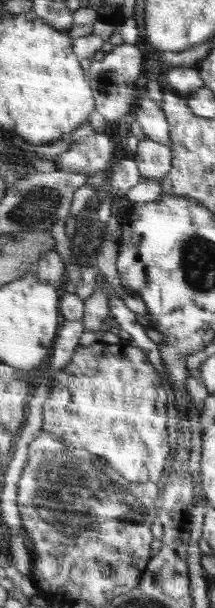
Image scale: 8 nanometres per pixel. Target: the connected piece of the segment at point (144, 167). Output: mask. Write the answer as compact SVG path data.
M152 139L139 141L138 150L131 156L142 178L160 180L168 175L173 167L174 155L171 154L171 149Z

